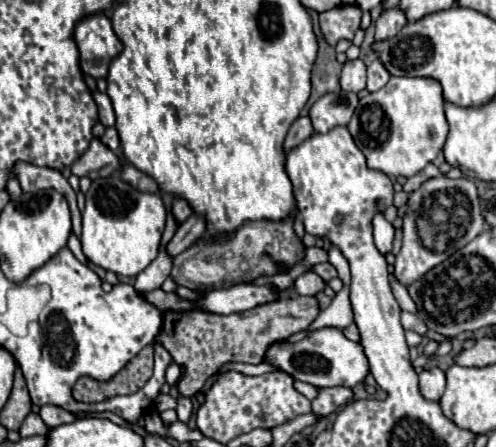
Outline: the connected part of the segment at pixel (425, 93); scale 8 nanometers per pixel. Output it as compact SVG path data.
M390 77L380 91L360 99L348 131L370 169L382 171L388 177L412 177L438 157L446 141L448 121L444 115L442 87L434 79Z

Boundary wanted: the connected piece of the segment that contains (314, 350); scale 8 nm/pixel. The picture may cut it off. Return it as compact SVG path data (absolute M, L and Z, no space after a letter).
M334 327L318 329L318 331L310 333L304 341L294 343L294 345L278 341L268 349L266 361L280 367L282 371L292 375L294 379L310 383L318 389L336 387L336 385L356 387L356 385L364 383L366 375L370 373L368 359L364 355L364 349L360 347L360 343L346 339L344 333L340 329L334 329Z

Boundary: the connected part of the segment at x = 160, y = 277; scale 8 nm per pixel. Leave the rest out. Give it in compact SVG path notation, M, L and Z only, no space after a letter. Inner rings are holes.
M162 249L162 251L158 253L158 257L156 257L140 275L136 275L134 289L136 289L140 295L158 289L158 287L164 283L164 279L170 275L170 269L172 269L172 257Z

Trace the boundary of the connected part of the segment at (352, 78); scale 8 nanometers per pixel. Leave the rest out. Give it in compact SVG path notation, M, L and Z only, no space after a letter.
M360 59L346 61L340 75L340 85L344 91L352 91L352 93L366 89L366 65Z

